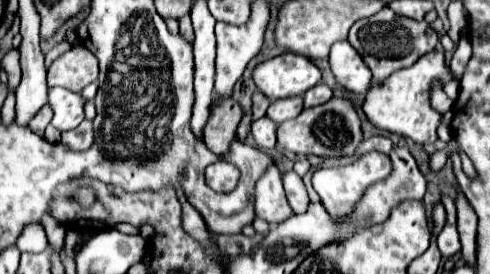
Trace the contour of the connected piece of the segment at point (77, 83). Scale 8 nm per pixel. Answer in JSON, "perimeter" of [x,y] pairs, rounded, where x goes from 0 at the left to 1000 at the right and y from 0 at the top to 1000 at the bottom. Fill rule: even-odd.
{"perimeter":[[[153,164],[104,230],[96,296],[100,318],[124,310],[145,332],[165,332],[169,318],[190,303],[198,274],[202,274],[202,245],[194,201],[169,164]]]}

